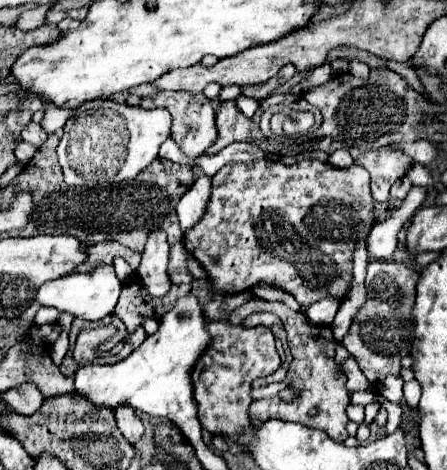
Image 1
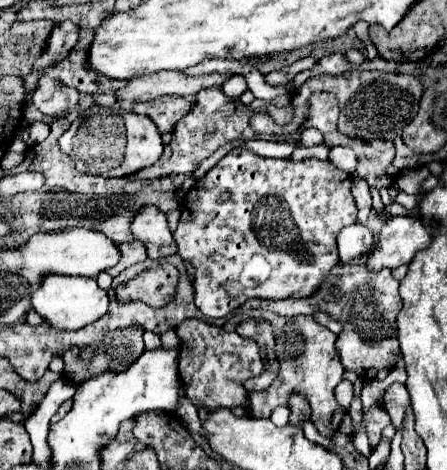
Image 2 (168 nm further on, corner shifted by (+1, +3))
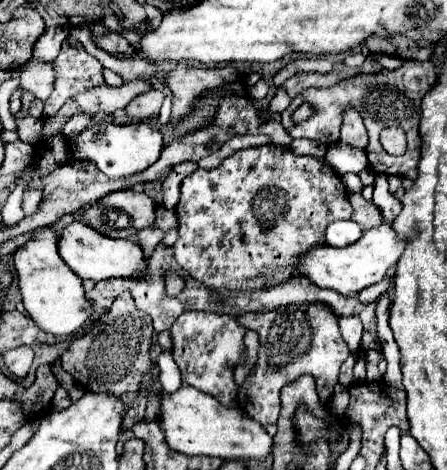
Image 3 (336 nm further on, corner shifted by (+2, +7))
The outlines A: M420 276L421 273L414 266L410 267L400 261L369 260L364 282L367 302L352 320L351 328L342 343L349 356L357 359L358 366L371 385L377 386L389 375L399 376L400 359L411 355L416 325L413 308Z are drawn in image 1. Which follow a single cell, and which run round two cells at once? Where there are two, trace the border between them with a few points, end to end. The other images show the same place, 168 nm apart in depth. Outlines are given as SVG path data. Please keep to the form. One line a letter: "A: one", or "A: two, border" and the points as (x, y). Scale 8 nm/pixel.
A: one

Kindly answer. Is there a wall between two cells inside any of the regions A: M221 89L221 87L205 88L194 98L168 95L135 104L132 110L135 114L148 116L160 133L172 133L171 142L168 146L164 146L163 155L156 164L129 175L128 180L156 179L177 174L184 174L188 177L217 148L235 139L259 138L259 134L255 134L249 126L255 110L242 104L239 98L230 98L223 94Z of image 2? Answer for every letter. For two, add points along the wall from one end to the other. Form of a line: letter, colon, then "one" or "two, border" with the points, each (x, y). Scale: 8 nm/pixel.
A: two, border (193, 98), (189, 111), (174, 125), (173, 131)

